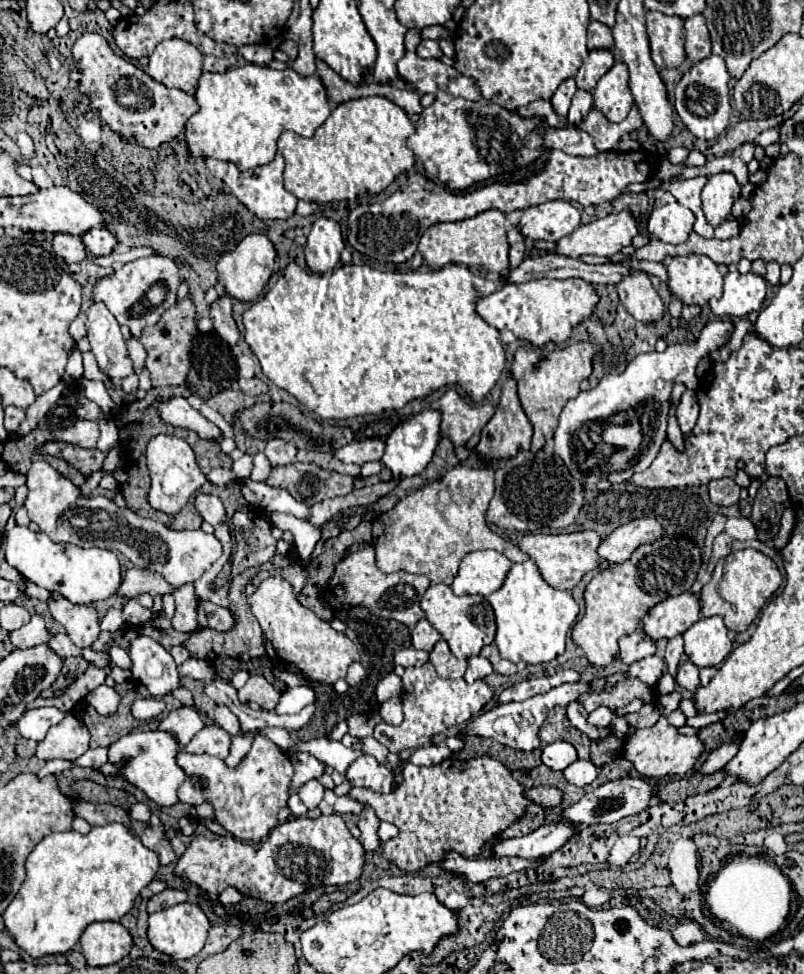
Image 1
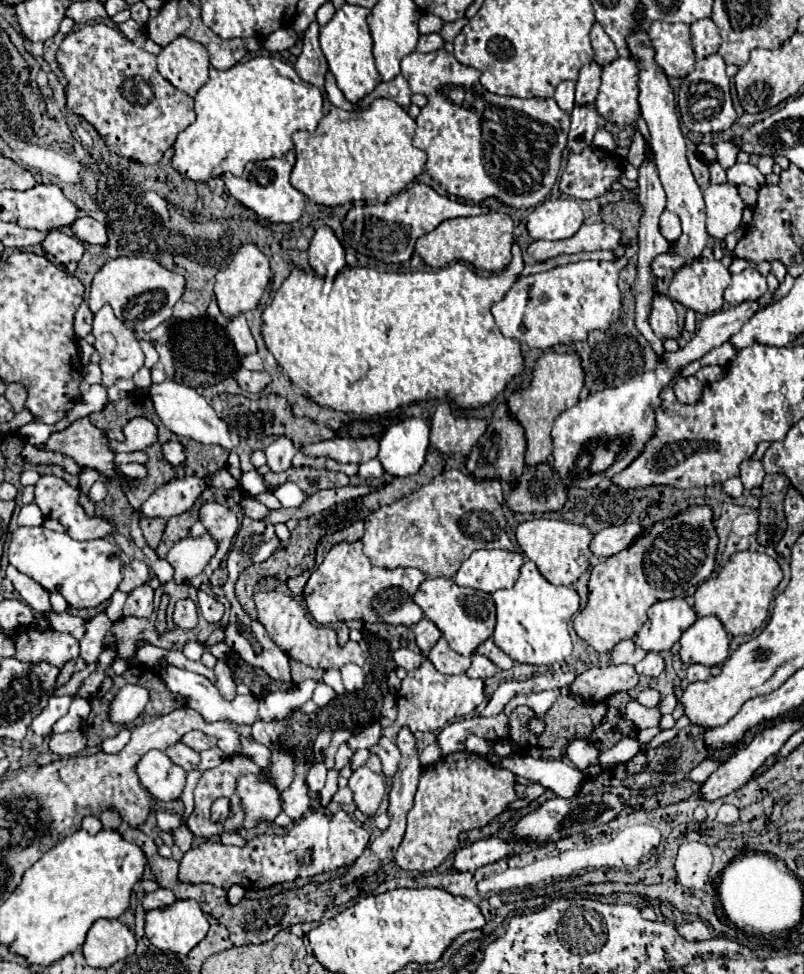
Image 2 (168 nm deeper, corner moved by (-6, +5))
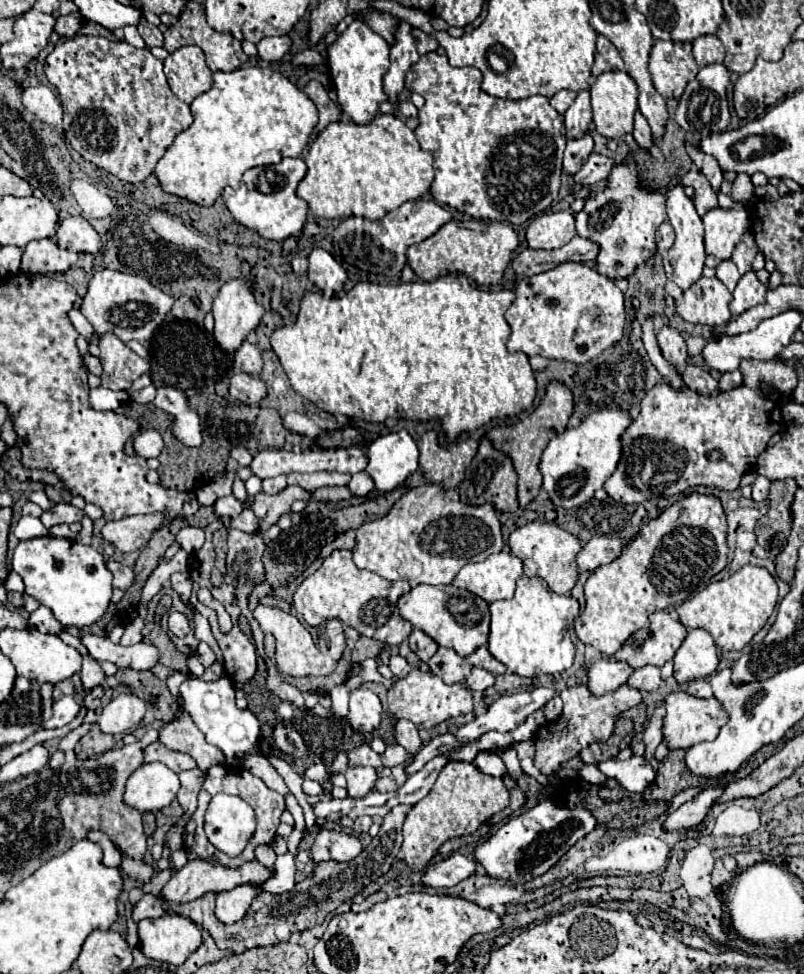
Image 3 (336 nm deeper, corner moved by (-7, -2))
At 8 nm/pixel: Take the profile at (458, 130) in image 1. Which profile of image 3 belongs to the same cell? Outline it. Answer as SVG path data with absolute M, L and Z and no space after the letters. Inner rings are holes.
M429 52L425 56L419 58L419 62L415 62L407 76L405 76L405 88L409 92L417 92L425 98L425 106L419 110L419 126L415 130L415 136L421 144L421 150L429 150L435 158L435 180L431 184L431 194L435 198L435 202L439 204L447 204L459 212L465 212L473 218L479 220L497 220L497 222L509 222L509 224L523 224L529 218L533 218L535 214L543 212L545 208L549 208L549 204L557 198L559 194L559 186L561 186L561 162L563 162L563 150L565 150L565 142L567 142L567 132L565 132L565 124L563 124L563 116L557 114L549 100L545 96L531 96L525 100L503 100L503 98L495 98L489 96L487 92L481 90L481 72L477 68L455 68L449 64L447 56L441 56L437 52Z

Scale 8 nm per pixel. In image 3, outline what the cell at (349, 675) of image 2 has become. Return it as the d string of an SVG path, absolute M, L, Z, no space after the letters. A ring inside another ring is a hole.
M361 686L349 694L349 722L358 733L372 733L381 722L384 712L379 697L371 690Z

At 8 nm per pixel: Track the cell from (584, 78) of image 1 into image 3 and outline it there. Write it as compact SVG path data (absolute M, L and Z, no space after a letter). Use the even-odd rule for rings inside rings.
M581 90L575 102L565 112L567 138L579 138L589 130L589 124L591 124L591 96L589 90Z

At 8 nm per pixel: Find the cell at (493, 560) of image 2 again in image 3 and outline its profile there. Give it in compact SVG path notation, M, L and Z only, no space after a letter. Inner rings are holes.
M497 552L481 562L463 566L453 584L477 594L491 604L495 600L511 598L521 574L521 560L515 554Z

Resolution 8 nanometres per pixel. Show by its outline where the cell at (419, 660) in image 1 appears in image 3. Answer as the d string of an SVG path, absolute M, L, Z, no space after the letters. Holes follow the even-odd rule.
M399 654L391 656L389 668L391 668L391 672L393 672L397 678L405 678L405 676L411 672L411 664L409 664L403 656L399 656Z

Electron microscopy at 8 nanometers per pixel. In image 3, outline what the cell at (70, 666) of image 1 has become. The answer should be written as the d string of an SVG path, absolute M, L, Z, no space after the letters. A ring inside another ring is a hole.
M75 674L75 676L63 680L63 682L59 682L59 684L55 686L55 690L53 690L53 700L59 700L59 698L65 696L65 694L75 694L79 688L81 688L81 682L79 682L79 676Z

